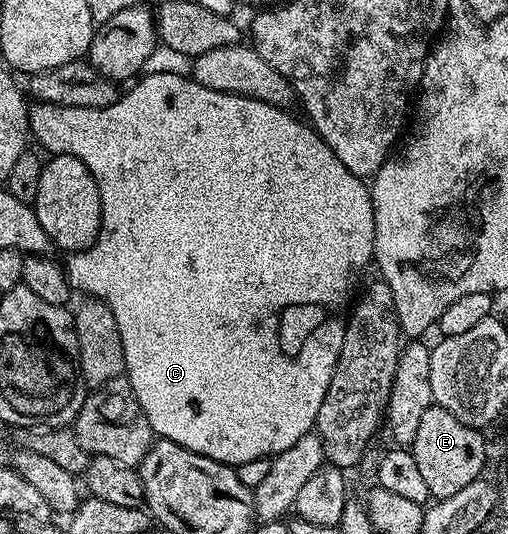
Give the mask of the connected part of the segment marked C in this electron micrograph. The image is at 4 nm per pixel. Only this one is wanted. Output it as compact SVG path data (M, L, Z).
M147 73L141 79L135 80L130 87L131 89L127 93L125 90L118 100L113 101L111 105L105 105L99 109L68 107L67 105L43 105L41 103L31 104L28 109L30 132L33 140L35 142L38 140L47 149L47 154L67 153L76 159L80 159L80 163L84 163L84 167L88 167L92 179L96 179L96 187L100 191L102 226L91 249L86 249L82 253L75 253L69 258L70 288L77 292L79 289L80 292L86 293L82 295L89 295L91 298L102 301L112 311L112 315L116 315L116 327L120 327L120 343L124 343L124 359L126 360L124 376L129 379L132 391L136 395L136 399L140 403L140 407L155 435L161 440L171 441L188 451L196 451L208 459L219 461L231 467L237 467L240 463L248 463L248 459L260 459L261 457L273 459L279 453L288 451L288 447L292 447L296 443L296 439L300 439L305 433L311 432L317 426L320 403L324 403L324 394L328 392L328 383L332 383L332 375L336 371L336 359L340 359L340 347L344 343L346 318L352 305L352 294L355 292L354 284L357 283L358 276L369 265L371 268L374 256L374 204L370 198L367 182L363 178L352 175L352 171L348 171L348 167L344 167L344 163L340 163L340 159L336 159L336 155L330 150L328 143L324 143L322 136L305 120L299 119L297 121L292 115L293 112L258 101L254 97L241 97L235 93L212 91L208 87L196 83L190 77L181 77L180 75Z

